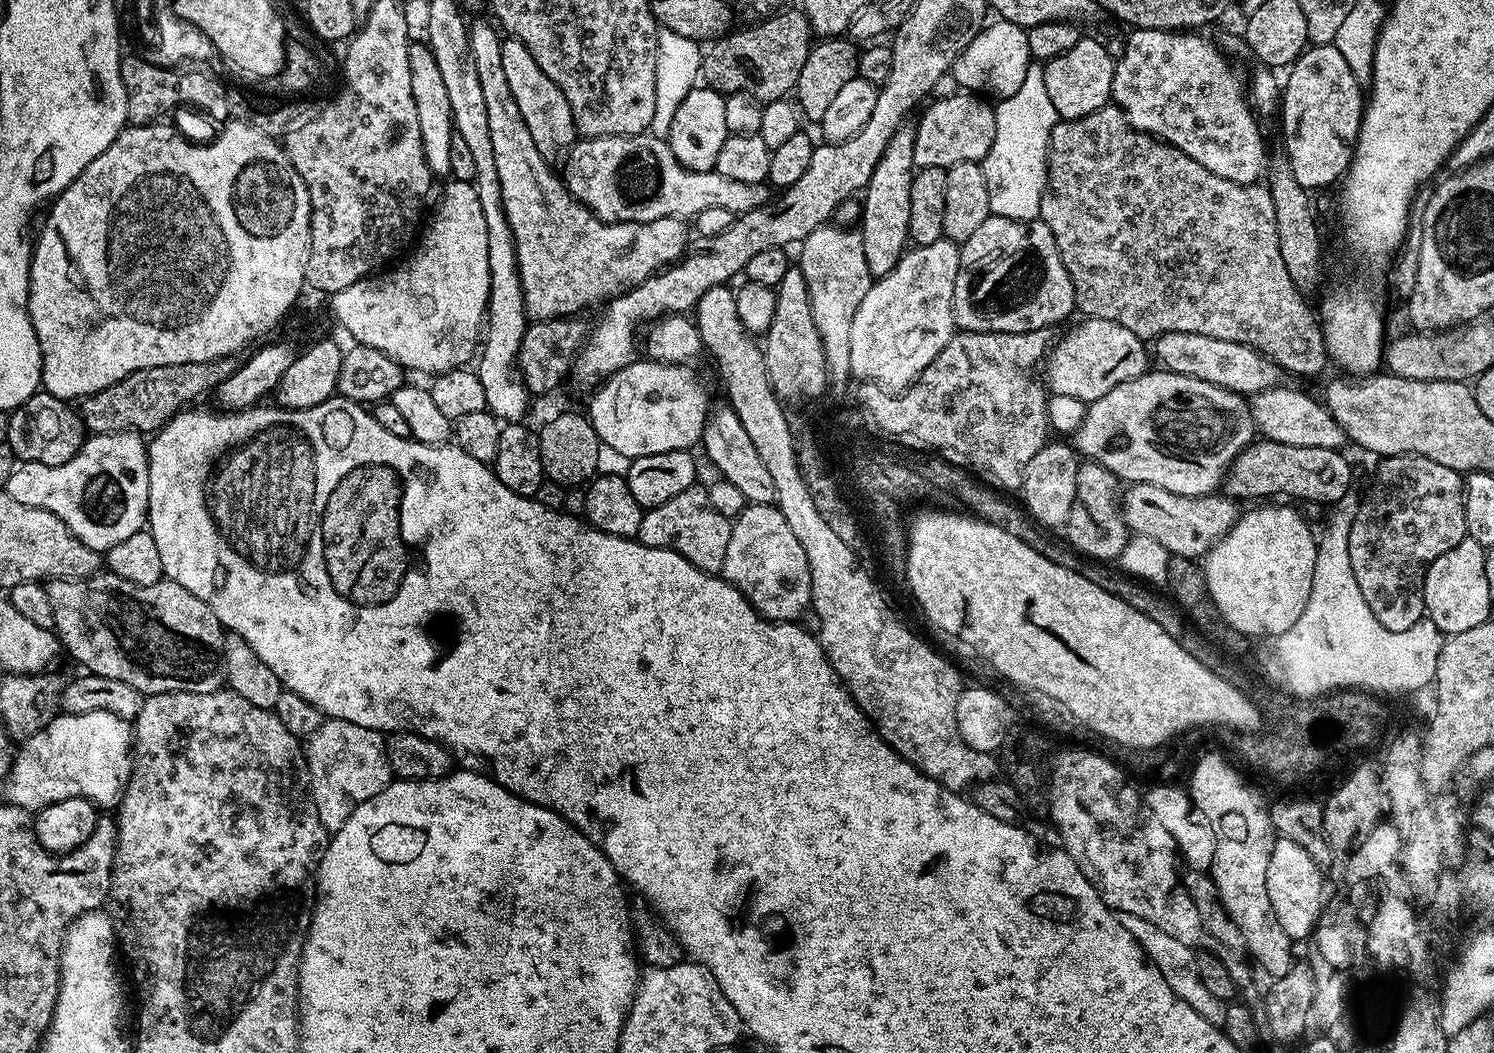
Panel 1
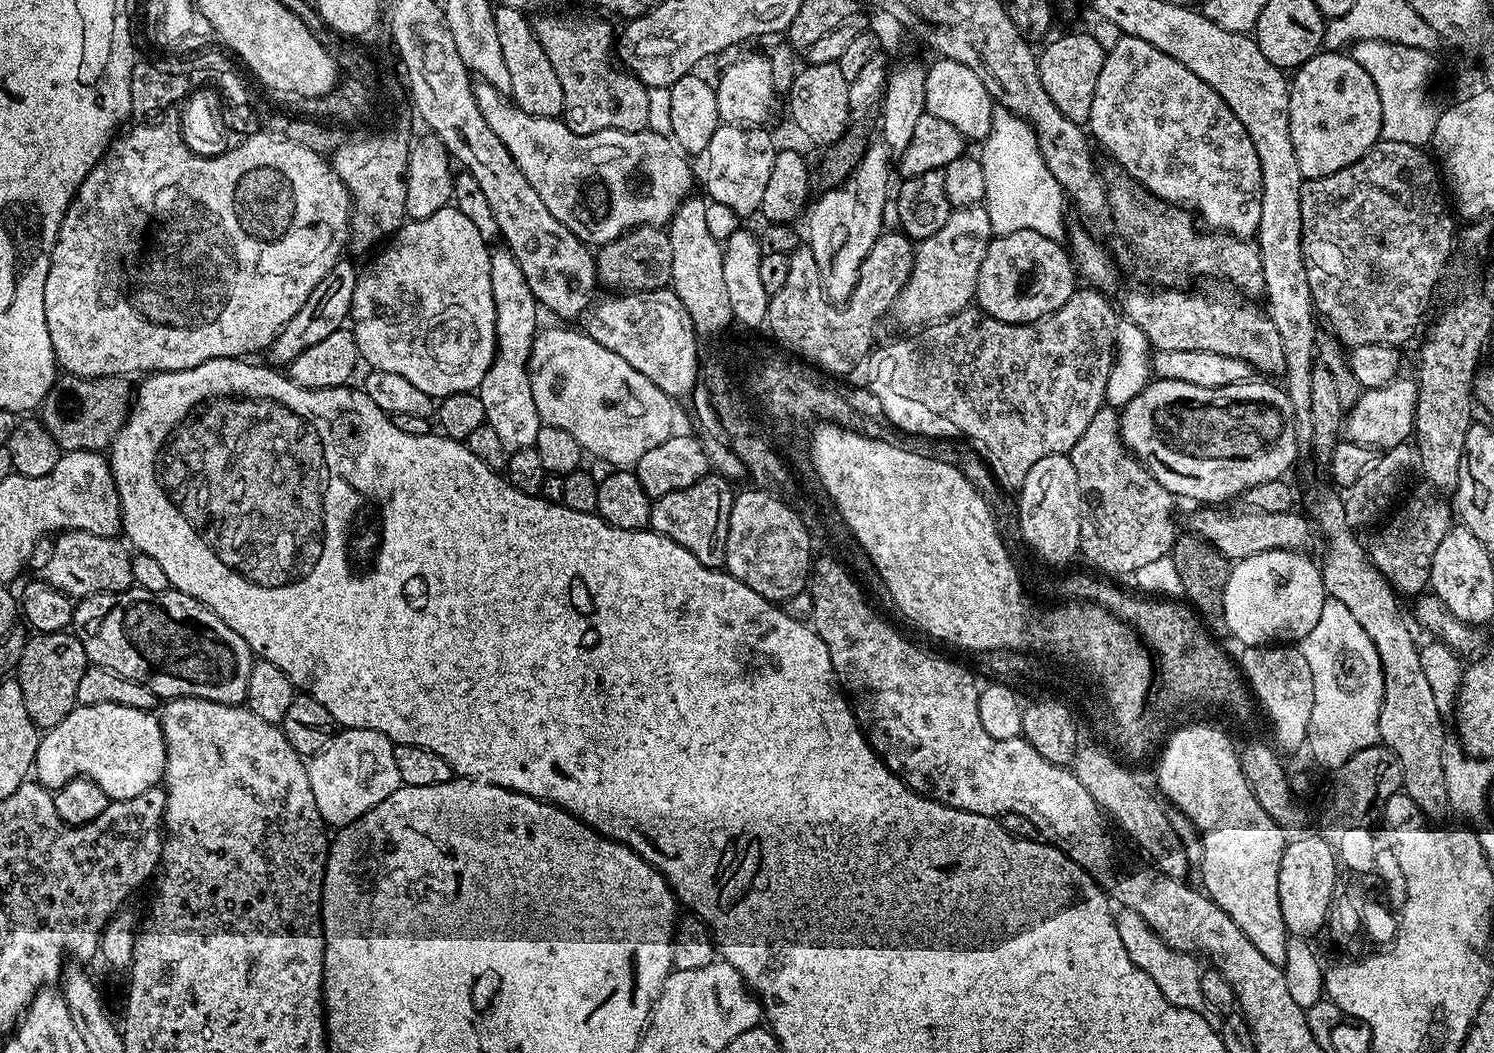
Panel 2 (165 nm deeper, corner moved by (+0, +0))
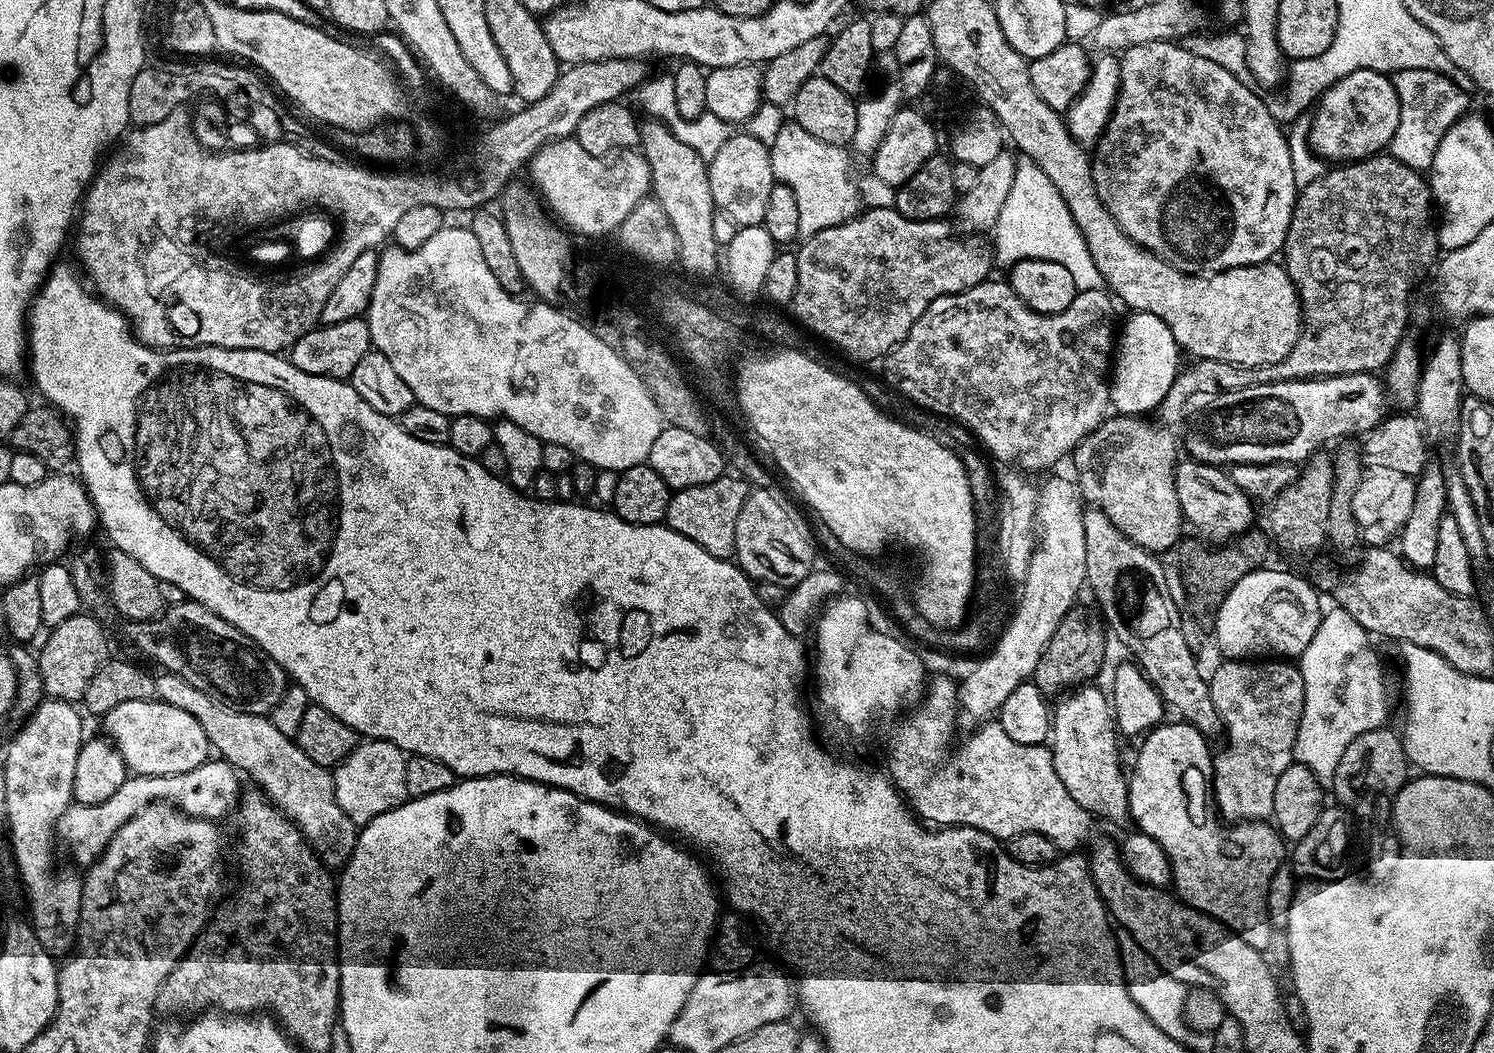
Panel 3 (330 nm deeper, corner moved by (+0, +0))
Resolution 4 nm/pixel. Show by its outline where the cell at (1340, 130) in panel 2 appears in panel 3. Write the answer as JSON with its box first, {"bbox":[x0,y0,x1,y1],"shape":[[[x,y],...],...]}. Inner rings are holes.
{"bbox":[1308,70,1400,162],"shape":[[[1354,70],[1354,74],[1342,76],[1324,91],[1311,116],[1308,140],[1318,155],[1336,160],[1332,162],[1353,162],[1383,153],[1391,145],[1400,117],[1392,76],[1374,70]]]}

